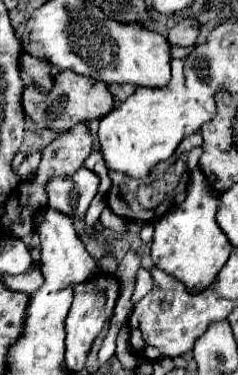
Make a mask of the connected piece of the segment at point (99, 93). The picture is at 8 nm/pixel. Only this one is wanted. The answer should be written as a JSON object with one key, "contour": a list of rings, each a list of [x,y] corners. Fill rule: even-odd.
{"contour":[[[61,71],[55,77],[55,87],[47,95],[37,91],[33,85],[25,87],[23,91],[23,109],[27,117],[31,117],[31,121],[37,125],[39,131],[53,129],[57,133],[65,133],[73,129],[77,123],[89,123],[93,119],[105,117],[113,107],[115,107],[115,101],[107,89],[107,83],[87,79],[85,75],[79,75],[73,71]]]}

